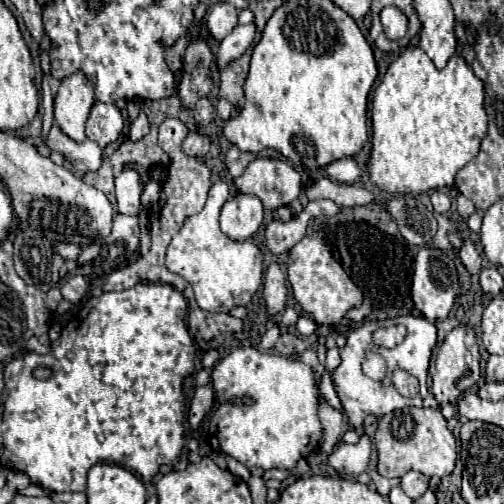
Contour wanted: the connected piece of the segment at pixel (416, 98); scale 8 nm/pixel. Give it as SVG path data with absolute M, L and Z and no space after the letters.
M406 48L386 70L372 98L372 156L368 172L372 182L392 194L420 194L450 188L456 172L470 162L488 132L484 110L486 84L466 64L462 54L454 54L444 70L438 70L422 48Z

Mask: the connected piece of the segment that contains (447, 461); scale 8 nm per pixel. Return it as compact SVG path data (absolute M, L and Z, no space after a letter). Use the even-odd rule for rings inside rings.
M404 408L384 414L374 442L378 448L378 472L386 478L402 478L410 470L442 478L454 470L458 458L454 434L448 430L440 410L432 408Z

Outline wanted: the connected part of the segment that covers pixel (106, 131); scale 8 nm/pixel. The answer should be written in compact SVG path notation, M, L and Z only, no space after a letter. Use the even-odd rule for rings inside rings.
M96 102L86 122L85 133L90 140L104 148L106 144L114 142L120 136L122 126L124 126L122 114L114 104Z

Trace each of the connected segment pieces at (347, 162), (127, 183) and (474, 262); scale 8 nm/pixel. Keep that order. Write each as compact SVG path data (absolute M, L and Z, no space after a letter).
M344 158L340 162L332 162L324 168L336 182L340 184L354 184L362 178L362 168L354 158Z
M126 166L120 176L116 176L116 200L118 200L118 212L120 214L138 214L140 210L140 176L134 168Z
M464 238L462 248L460 248L460 258L462 258L462 264L466 266L466 270L470 274L478 274L480 272L482 258L480 258L480 252L478 252L476 244L472 242L472 238Z

